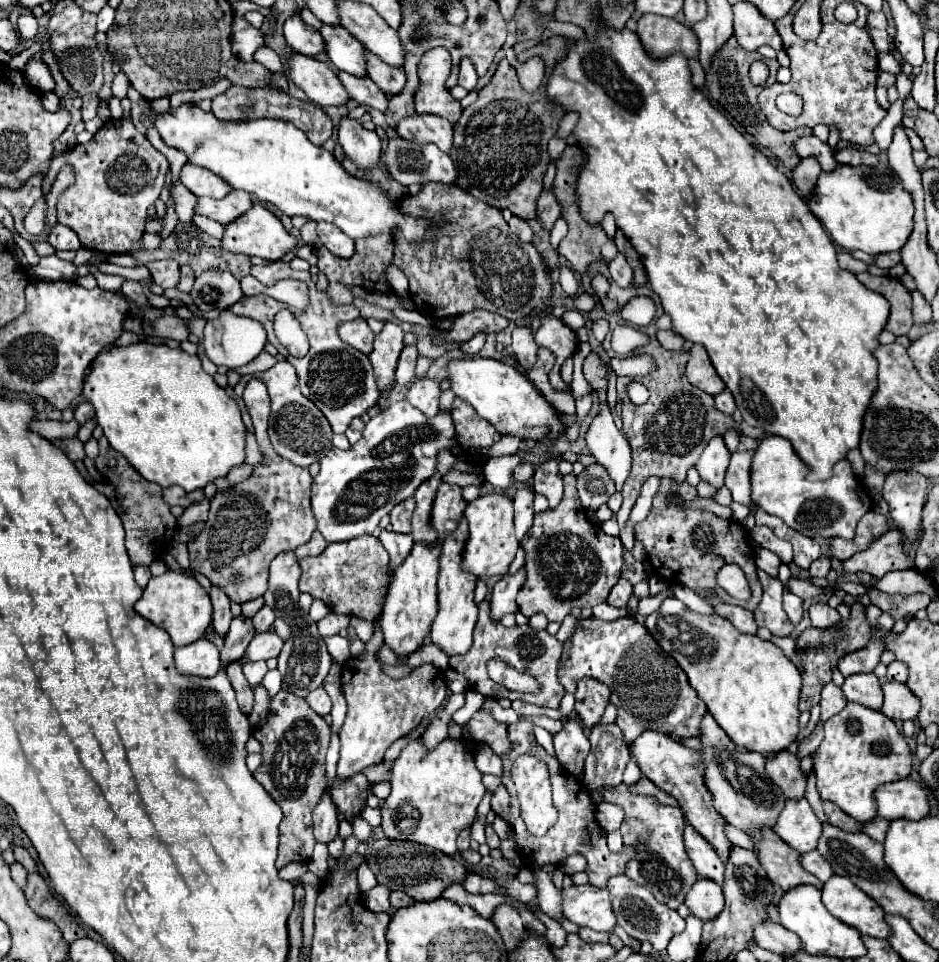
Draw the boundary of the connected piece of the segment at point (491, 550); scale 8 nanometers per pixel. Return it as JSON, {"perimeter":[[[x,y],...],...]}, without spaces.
{"perimeter":[[[488,492],[466,506],[464,516],[470,524],[470,536],[464,548],[464,568],[474,576],[502,576],[514,560],[518,540],[514,532],[514,504],[506,492]]]}

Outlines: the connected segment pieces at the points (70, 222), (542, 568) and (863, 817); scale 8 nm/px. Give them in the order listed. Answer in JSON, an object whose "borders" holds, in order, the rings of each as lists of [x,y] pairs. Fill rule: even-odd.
{"borders":[[[[108,120],[90,142],[78,144],[68,154],[56,156],[52,160],[50,172],[44,176],[42,190],[50,192],[52,182],[62,166],[70,166],[76,174],[76,182],[68,186],[60,196],[58,196],[58,222],[72,228],[82,246],[92,250],[92,252],[102,252],[102,254],[136,254],[142,246],[142,234],[144,234],[144,224],[148,222],[150,214],[154,212],[154,204],[160,198],[160,192],[166,182],[168,174],[168,160],[164,154],[160,154],[148,138],[144,138],[136,126],[128,120]]],[[[564,476],[564,498],[558,508],[534,514],[534,526],[520,542],[526,552],[526,582],[518,592],[516,604],[524,616],[542,612],[550,622],[562,622],[572,608],[592,608],[606,602],[610,588],[620,580],[624,566],[624,546],[620,538],[606,536],[588,518],[576,490],[576,476]]],[[[848,702],[842,712],[824,724],[826,736],[818,748],[814,770],[822,800],[834,802],[854,820],[866,824],[878,816],[874,790],[880,784],[904,780],[912,772],[912,752],[896,724],[882,712]]]]}

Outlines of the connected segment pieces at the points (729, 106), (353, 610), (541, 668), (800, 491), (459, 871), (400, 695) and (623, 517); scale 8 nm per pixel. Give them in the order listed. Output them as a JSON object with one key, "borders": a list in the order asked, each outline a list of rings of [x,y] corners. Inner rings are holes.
{"borders":[[[[732,36],[732,38],[714,54],[712,64],[706,68],[706,88],[708,88],[710,96],[726,110],[726,114],[730,114],[748,134],[752,134],[752,136],[756,138],[756,142],[758,142],[762,148],[770,150],[786,168],[794,170],[794,168],[798,166],[798,162],[800,162],[800,156],[798,156],[796,150],[794,150],[794,142],[796,142],[800,136],[812,134],[812,130],[810,130],[810,128],[796,128],[796,130],[790,130],[790,132],[780,132],[780,130],[776,130],[776,128],[772,128],[772,126],[768,124],[766,116],[764,116],[764,112],[762,112],[762,108],[760,108],[760,104],[758,104],[758,94],[762,92],[764,86],[754,86],[752,80],[750,80],[750,76],[748,76],[750,64],[756,62],[756,60],[764,62],[764,64],[768,66],[768,70],[770,70],[770,76],[768,76],[766,84],[768,84],[768,86],[774,84],[774,82],[776,82],[776,72],[778,72],[778,68],[780,68],[778,60],[768,60],[768,58],[760,56],[758,52],[748,52],[748,50],[744,50],[744,48],[736,42],[736,38]]],[[[360,536],[358,540],[330,544],[320,556],[298,562],[302,568],[300,592],[310,594],[312,598],[320,598],[332,612],[336,610],[338,614],[374,620],[384,598],[388,560],[388,552],[374,536]]],[[[488,600],[480,602],[478,604],[478,610],[480,610],[480,614],[478,614],[478,622],[474,626],[474,644],[472,644],[472,648],[470,648],[468,654],[452,656],[450,658],[450,668],[456,670],[456,672],[460,672],[460,674],[464,674],[468,678],[468,682],[470,682],[470,688],[474,688],[476,692],[480,692],[486,698],[510,698],[510,700],[522,698],[522,700],[534,702],[538,706],[558,708],[562,696],[566,694],[566,690],[560,686],[557,676],[560,654],[562,654],[562,642],[558,642],[556,636],[550,636],[546,630],[534,630],[530,626],[504,628],[502,624],[494,624],[490,620],[490,604],[488,604]],[[492,658],[500,658],[506,664],[510,664],[516,668],[518,672],[526,672],[526,674],[534,676],[536,682],[542,684],[540,686],[540,692],[538,694],[520,694],[520,692],[506,690],[502,684],[494,682],[488,676],[488,670],[486,670],[486,662],[492,660]]],[[[766,436],[756,448],[752,460],[752,502],[756,502],[766,512],[782,518],[790,528],[802,532],[810,538],[846,538],[856,536],[856,526],[860,518],[872,510],[872,500],[862,482],[852,472],[848,458],[834,464],[834,474],[830,480],[810,480],[808,466],[794,452],[790,440],[782,436]]],[[[390,838],[376,840],[370,846],[366,858],[378,884],[384,884],[390,890],[402,890],[416,900],[434,900],[442,894],[444,888],[448,888],[454,882],[462,884],[466,878],[466,868],[460,860],[414,842],[400,842]]],[[[376,622],[376,634],[366,644],[364,658],[350,658],[342,668],[342,692],[348,702],[346,722],[340,730],[340,760],[338,760],[338,778],[348,780],[350,776],[362,772],[372,764],[380,764],[384,752],[398,738],[410,734],[424,718],[432,716],[434,710],[446,698],[446,684],[440,684],[442,672],[430,664],[416,668],[410,676],[392,680],[388,678],[378,660],[378,648],[382,646],[380,622]]],[[[654,324],[642,328],[642,332],[650,338],[648,346],[642,346],[642,354],[650,354],[652,358],[658,360],[656,372],[646,374],[646,376],[636,376],[636,378],[618,377],[616,381],[617,394],[624,400],[626,400],[626,386],[634,380],[644,384],[650,392],[648,402],[642,406],[622,404],[622,428],[628,436],[630,446],[632,446],[632,472],[622,488],[624,502],[616,514],[620,526],[624,526],[628,522],[630,510],[636,504],[640,488],[650,476],[670,478],[670,480],[682,484],[686,480],[688,468],[692,468],[698,462],[702,450],[714,436],[724,436],[726,430],[736,430],[738,436],[742,436],[742,430],[732,420],[732,416],[720,414],[714,408],[714,398],[706,392],[700,392],[686,380],[684,368],[688,362],[688,354],[664,350],[654,338],[656,336]]]]}

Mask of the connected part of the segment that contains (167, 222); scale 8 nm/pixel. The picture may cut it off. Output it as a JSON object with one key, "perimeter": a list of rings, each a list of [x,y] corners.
{"perimeter":[[[168,198],[168,202],[166,202],[166,212],[164,212],[164,216],[156,216],[156,220],[162,222],[162,230],[158,232],[160,238],[170,236],[170,232],[172,232],[172,230],[176,228],[176,224],[178,224],[178,216],[176,216],[176,212],[174,212],[174,200],[172,200],[172,198]]]}

